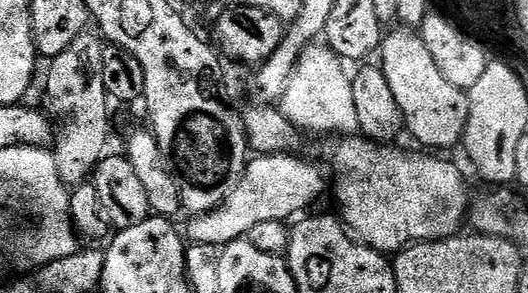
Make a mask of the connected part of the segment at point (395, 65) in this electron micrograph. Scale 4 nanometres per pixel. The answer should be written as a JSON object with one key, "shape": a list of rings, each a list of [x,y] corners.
{"shape":[[[405,26],[395,27],[394,30],[395,32],[391,36],[389,33],[383,39],[380,49],[380,57],[382,56],[380,67],[384,78],[388,78],[388,86],[392,86],[392,95],[395,96],[396,103],[400,105],[400,110],[404,114],[406,132],[414,135],[423,144],[419,145],[426,150],[450,148],[453,144],[461,145],[468,126],[469,95],[463,89],[452,86],[452,82],[448,82],[448,78],[444,78],[444,74],[440,74],[436,62],[432,62],[432,54],[428,54],[428,46],[424,46],[421,35],[417,31]]]}

